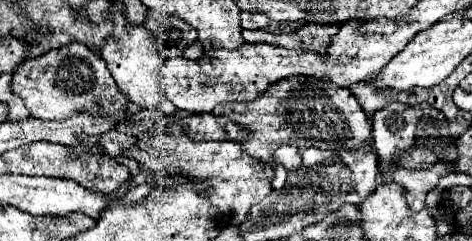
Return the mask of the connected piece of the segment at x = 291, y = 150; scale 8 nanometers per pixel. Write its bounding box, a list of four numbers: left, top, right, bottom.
[275,145,301,171]

